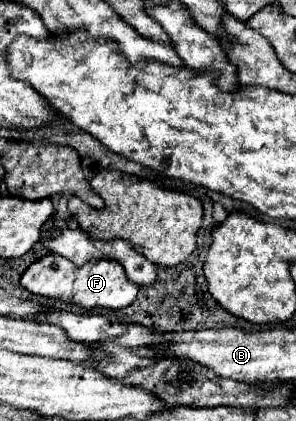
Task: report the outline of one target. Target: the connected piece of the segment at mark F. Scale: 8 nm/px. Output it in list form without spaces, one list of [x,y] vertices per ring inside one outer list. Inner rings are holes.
[[[47,253],[45,257],[31,263],[19,279],[19,285],[33,295],[61,299],[69,305],[77,305],[81,309],[105,307],[105,309],[123,309],[131,305],[137,297],[137,285],[127,281],[125,271],[119,263],[107,259],[95,259],[85,263],[83,267],[75,267],[69,259],[59,257],[55,253]]]

